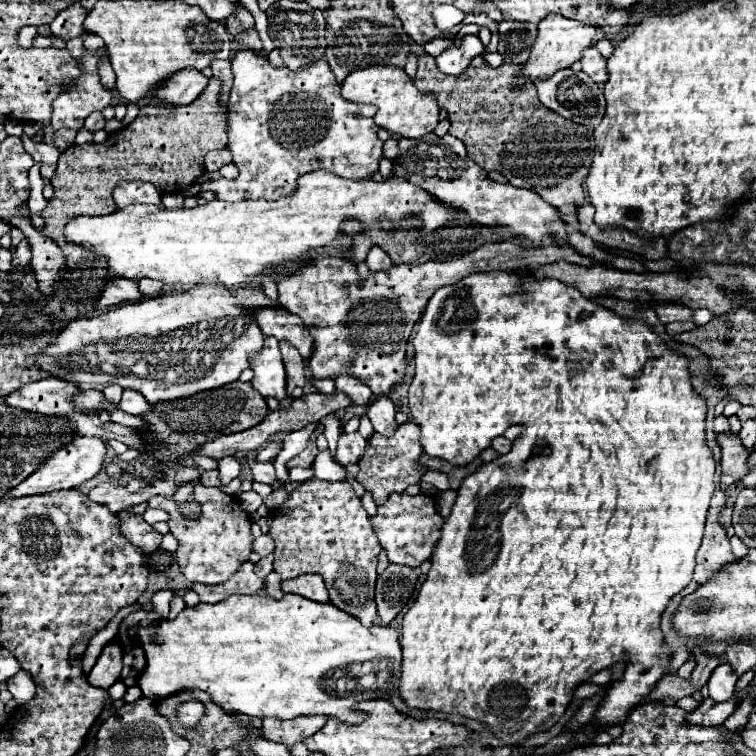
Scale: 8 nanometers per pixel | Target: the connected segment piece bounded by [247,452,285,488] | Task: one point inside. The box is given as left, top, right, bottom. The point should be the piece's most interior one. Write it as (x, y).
(264, 472)

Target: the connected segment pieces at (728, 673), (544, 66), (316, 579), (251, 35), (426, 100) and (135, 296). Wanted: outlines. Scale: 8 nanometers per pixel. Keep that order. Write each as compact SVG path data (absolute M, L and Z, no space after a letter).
M721 664L713 670L707 688L709 688L709 696L717 702L723 700L731 700L733 698L733 690L735 690L735 682L737 682L737 674L733 672L733 668L729 664Z
M549 14L539 22L539 34L537 40L531 48L531 56L525 62L525 68L521 72L521 78L515 80L517 86L525 84L525 82L535 82L539 78L547 78L551 74L555 74L561 68L569 68L575 60L581 58L581 52L585 46L595 44L597 40L605 38L605 32L599 26L591 26L591 24L579 24L579 20L565 20L565 16L559 14Z
M303 574L291 580L283 580L281 590L289 594L299 594L303 598L311 598L315 602L329 602L329 592L319 574Z
M255 28L241 32L241 34L237 36L237 42L241 42L243 48L249 48L249 50L253 50L253 52L261 52L261 48L263 48L263 44L261 44L259 34L257 34Z
M371 66L355 70L341 84L341 94L343 98L353 102L375 104L379 108L375 114L375 124L403 138L421 140L425 134L433 132L433 128L439 122L437 96L433 92L419 92L413 80L405 74L405 70L397 66Z
M117 278L117 280L111 280L111 282L105 286L103 296L101 296L99 302L97 302L97 308L99 308L99 310L105 310L105 308L117 306L117 304L125 304L125 302L137 302L137 300L141 300L141 298L143 298L143 294L141 294L137 282Z

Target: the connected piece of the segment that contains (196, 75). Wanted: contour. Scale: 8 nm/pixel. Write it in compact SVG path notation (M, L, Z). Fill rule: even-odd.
M185 68L181 72L177 72L175 76L171 76L163 88L159 88L153 96L155 100L161 100L165 104L191 104L209 84L209 78L203 76L199 70L195 68Z

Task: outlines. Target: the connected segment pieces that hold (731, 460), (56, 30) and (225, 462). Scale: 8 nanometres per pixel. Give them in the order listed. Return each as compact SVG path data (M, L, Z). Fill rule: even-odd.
M729 432L729 434L719 434L717 436L719 446L723 448L723 458L721 458L721 488L727 488L733 482L739 482L745 474L749 474L749 456L751 452L747 452L747 448L743 448L741 440L737 434Z
M75 2L71 4L71 8L65 8L63 12L59 12L59 16L55 16L55 20L51 22L51 32L63 40L83 36L85 16L87 16L87 10L81 8L81 2Z
M225 456L223 460L219 460L219 480L221 480L221 484L227 486L233 478L239 476L239 470L241 470L241 466L239 466L237 458L233 458L233 456Z

